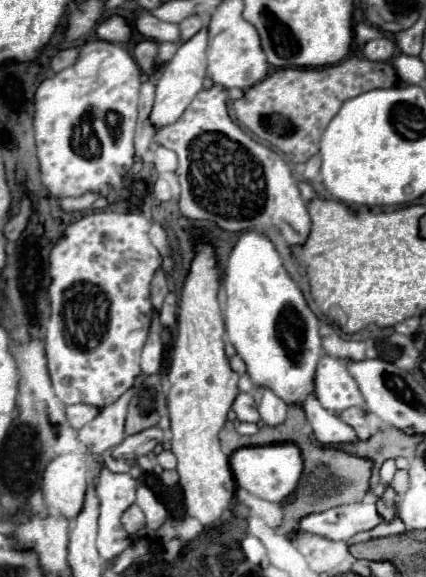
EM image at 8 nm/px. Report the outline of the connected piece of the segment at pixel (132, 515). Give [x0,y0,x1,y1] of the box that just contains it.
[122,505,146,535]

